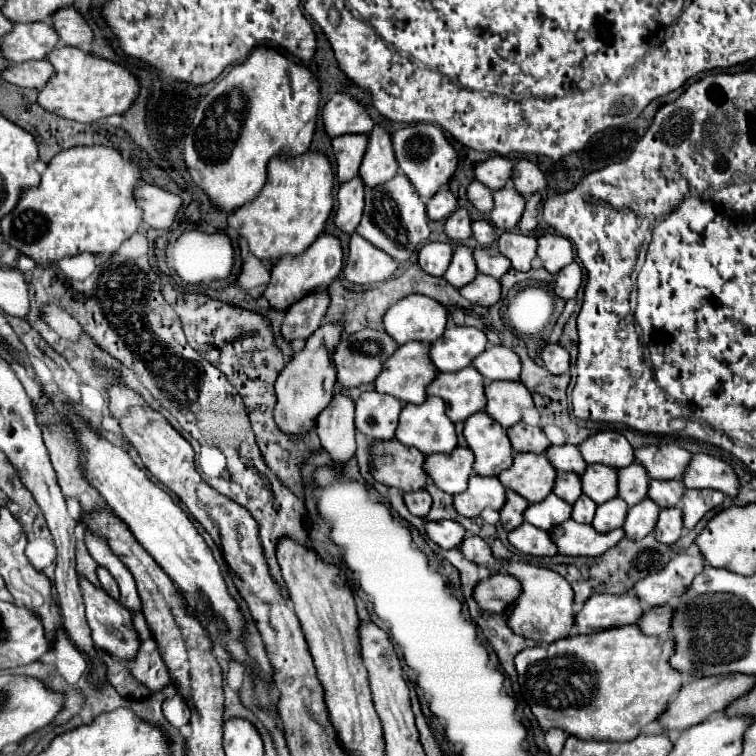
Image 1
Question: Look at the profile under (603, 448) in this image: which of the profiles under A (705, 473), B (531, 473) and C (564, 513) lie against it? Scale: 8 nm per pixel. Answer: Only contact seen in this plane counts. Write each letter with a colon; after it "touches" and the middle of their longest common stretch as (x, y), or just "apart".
A: apart
B: apart
C: apart

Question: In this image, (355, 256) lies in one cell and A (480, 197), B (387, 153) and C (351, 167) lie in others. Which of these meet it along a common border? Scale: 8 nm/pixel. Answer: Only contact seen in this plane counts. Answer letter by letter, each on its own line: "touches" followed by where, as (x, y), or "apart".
A: apart
B: apart
C: apart

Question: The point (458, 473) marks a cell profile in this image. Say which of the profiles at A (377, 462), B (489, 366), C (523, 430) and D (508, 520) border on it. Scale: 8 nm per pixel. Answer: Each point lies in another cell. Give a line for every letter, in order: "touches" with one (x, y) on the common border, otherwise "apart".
A: touches (426, 469)
B: apart
C: apart
D: apart

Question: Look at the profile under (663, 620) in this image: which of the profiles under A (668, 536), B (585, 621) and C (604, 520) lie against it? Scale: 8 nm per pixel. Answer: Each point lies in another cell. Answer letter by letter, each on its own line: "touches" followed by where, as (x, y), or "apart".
A: apart
B: touches (639, 616)
C: apart

